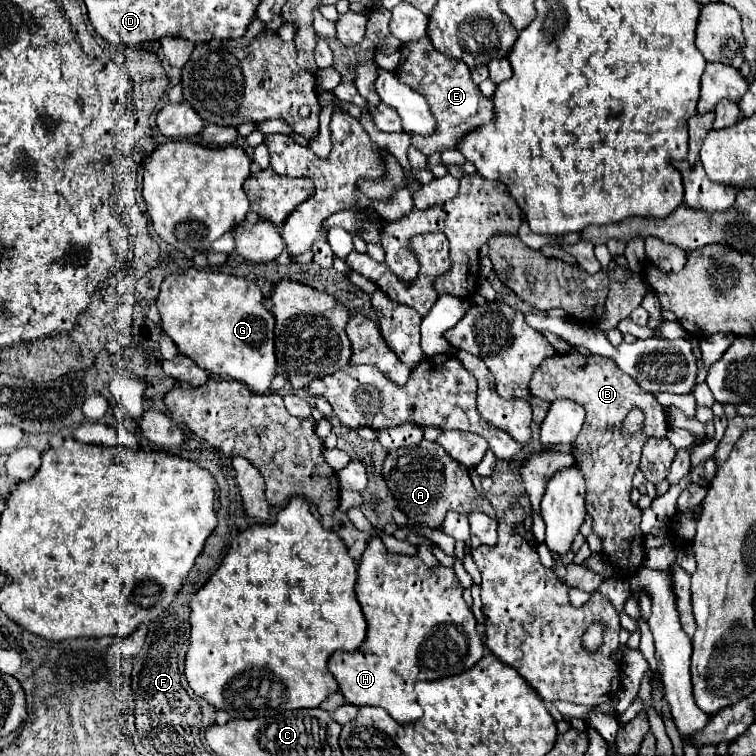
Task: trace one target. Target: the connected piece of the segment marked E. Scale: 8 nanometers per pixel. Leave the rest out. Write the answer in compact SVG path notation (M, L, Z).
M428 37L418 39L416 43L404 43L400 49L400 63L396 69L396 77L400 83L406 83L414 91L422 93L432 109L434 119L438 121L438 131L434 135L421 136L412 135L412 146L424 155L432 155L436 151L454 149L456 143L470 133L472 129L486 125L494 115L492 99L484 97L478 89L478 85L470 79L470 71L466 63L460 59L450 59L434 49Z

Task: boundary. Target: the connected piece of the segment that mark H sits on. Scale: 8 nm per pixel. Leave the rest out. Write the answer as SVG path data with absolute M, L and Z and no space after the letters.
M372 537L358 565L356 597L368 623L368 633L358 653L336 651L328 659L328 671L338 681L340 693L350 705L382 707L398 723L414 723L422 717L422 707L416 703L414 683L458 675L476 665L484 655L482 639L476 631L476 619L462 599L462 585L450 567L428 569L420 557L390 553L380 537Z

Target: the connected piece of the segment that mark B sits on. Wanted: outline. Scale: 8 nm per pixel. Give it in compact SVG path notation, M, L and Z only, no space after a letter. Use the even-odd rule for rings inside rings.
M552 355L544 359L530 379L530 391L534 397L544 401L572 399L586 409L586 421L582 433L572 443L572 455L576 459L576 469L584 473L586 479L586 499L588 513L592 517L592 531L602 539L602 551L622 575L632 577L644 561L644 533L640 531L642 511L630 501L632 477L640 465L642 445L648 437L666 437L668 421L664 407L654 399L654 395L642 391L630 375L620 371L610 359L598 355ZM630 409L642 409L644 425L642 431L624 435L622 423Z

